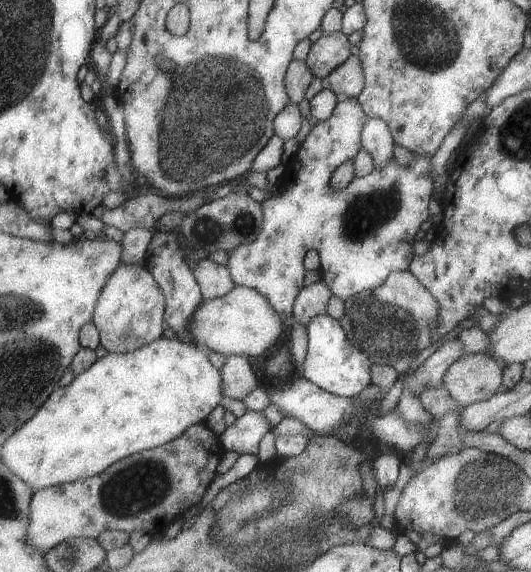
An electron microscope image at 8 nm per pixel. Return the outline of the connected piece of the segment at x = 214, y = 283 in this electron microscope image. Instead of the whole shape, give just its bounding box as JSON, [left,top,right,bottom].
[193,259,237,300]

